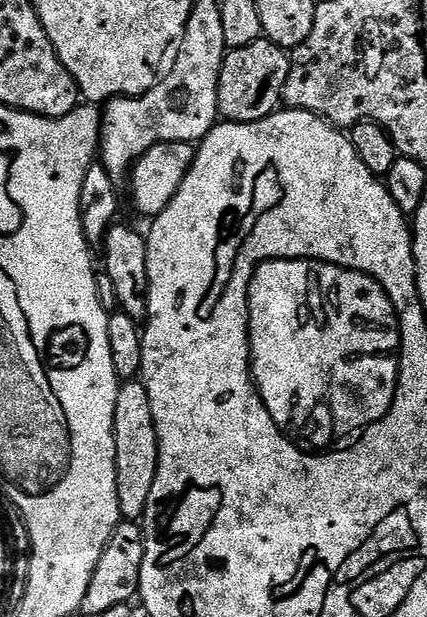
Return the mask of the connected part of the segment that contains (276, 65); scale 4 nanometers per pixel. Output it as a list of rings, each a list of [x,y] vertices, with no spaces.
[[[262,39],[247,47],[228,50],[219,71],[217,112],[225,121],[251,123],[278,112],[281,92],[287,83],[290,54],[274,41]]]

